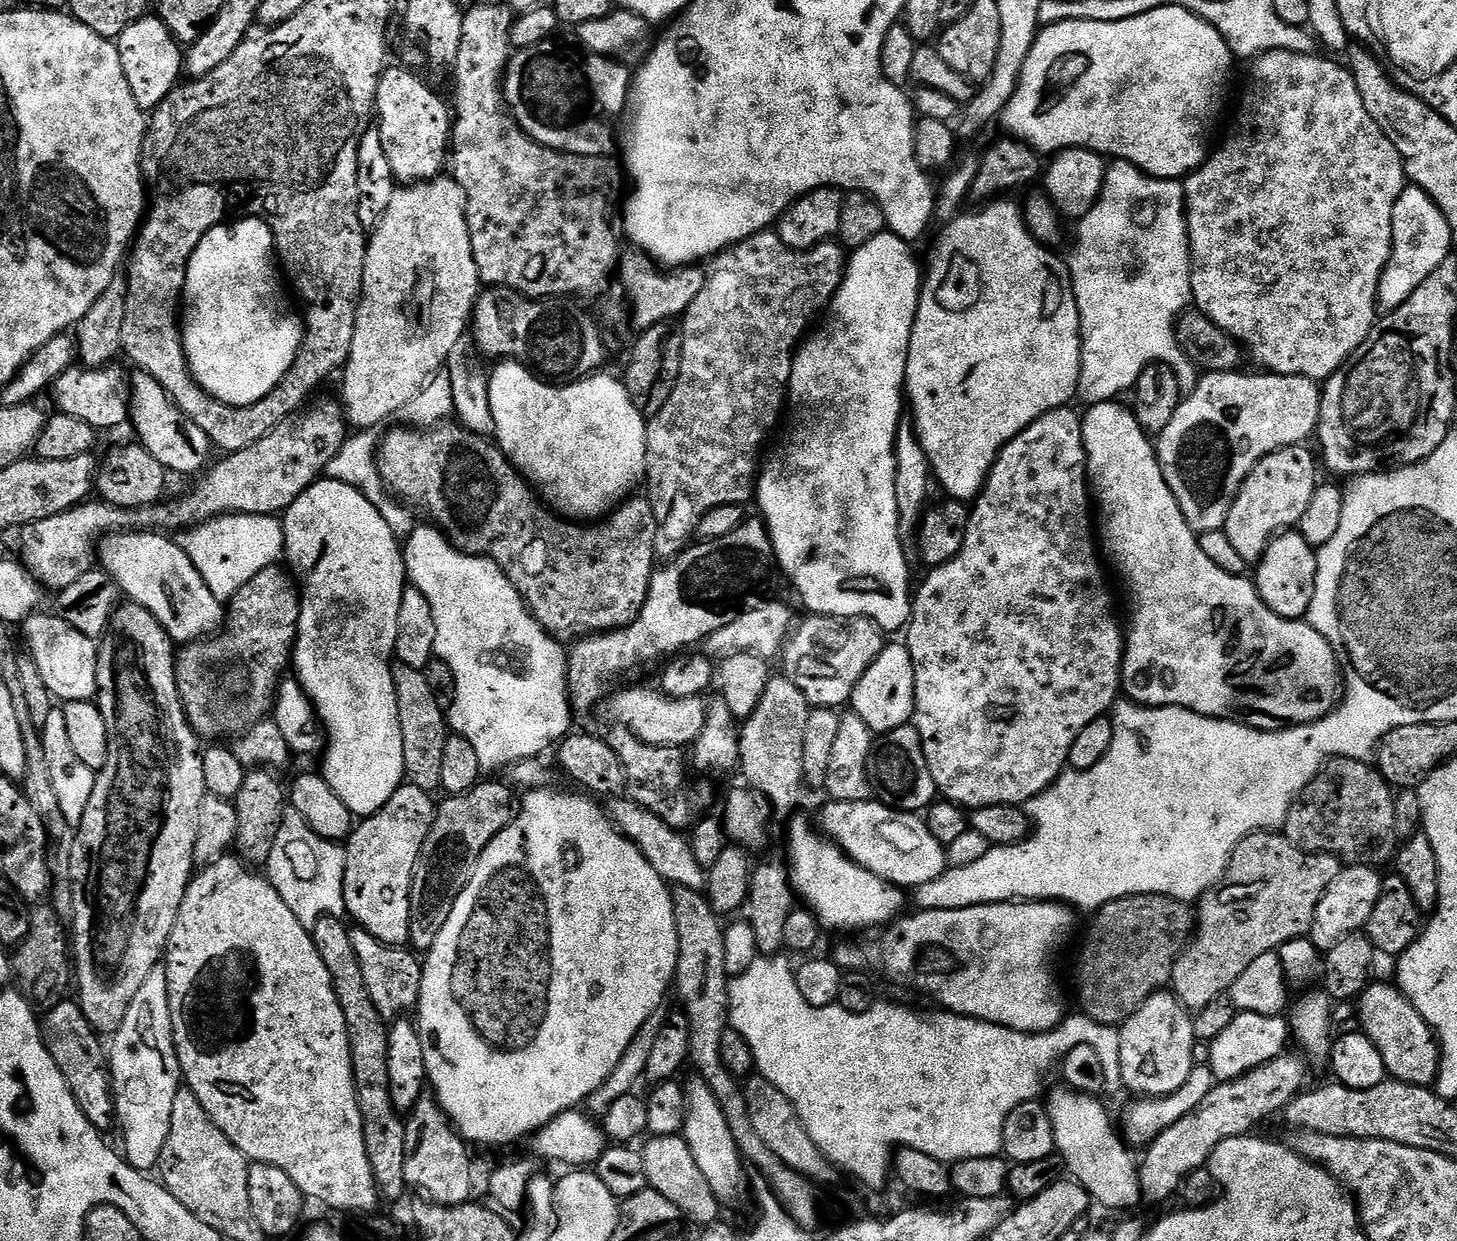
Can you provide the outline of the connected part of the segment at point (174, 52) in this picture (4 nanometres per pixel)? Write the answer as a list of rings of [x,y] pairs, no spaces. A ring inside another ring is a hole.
[[[145,14],[138,22],[126,26],[114,43],[122,58],[122,70],[126,73],[126,82],[130,82],[134,102],[138,102],[145,114],[151,113],[181,83],[180,76],[184,72],[182,45],[155,14]]]

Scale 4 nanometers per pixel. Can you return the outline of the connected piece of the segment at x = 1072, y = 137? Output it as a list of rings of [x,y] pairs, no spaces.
[[[1162,6],[1158,10],[1150,10],[1146,14],[1138,14],[1138,18],[1126,18],[1118,22],[1082,22],[1081,20],[1063,20],[1057,24],[1041,27],[1036,36],[1034,46],[1030,50],[1030,58],[1026,58],[1022,78],[1014,90],[1014,98],[1006,106],[1002,117],[1002,125],[1009,137],[1023,140],[1031,148],[1041,154],[1059,154],[1066,148],[1089,148],[1091,152],[1099,152],[1105,158],[1125,160],[1140,168],[1147,176],[1159,180],[1180,180],[1200,168],[1210,155],[1208,139],[1220,120],[1220,111],[1224,108],[1224,87],[1228,84],[1228,75],[1232,72],[1234,57],[1226,38],[1210,26],[1210,22],[1201,16],[1190,14],[1190,10],[1182,10],[1182,6]]]

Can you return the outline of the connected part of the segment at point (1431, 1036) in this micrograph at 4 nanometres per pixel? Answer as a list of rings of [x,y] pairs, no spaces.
[[[1373,982],[1358,998],[1360,1004],[1359,1031],[1368,1036],[1378,1052],[1382,1054],[1387,1075],[1394,1080],[1414,1086],[1432,1086],[1440,1073],[1441,1051],[1438,1037],[1414,1010],[1412,1003],[1405,998],[1395,983],[1379,984]]]

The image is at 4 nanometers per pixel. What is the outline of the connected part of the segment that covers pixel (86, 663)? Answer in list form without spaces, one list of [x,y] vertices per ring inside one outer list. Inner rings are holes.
[[[40,615],[29,616],[22,625],[22,631],[24,640],[28,643],[27,655],[34,658],[38,671],[42,674],[42,682],[46,682],[46,686],[57,701],[92,700],[98,682],[97,641],[79,630],[74,630],[70,622],[62,622],[58,615]]]

